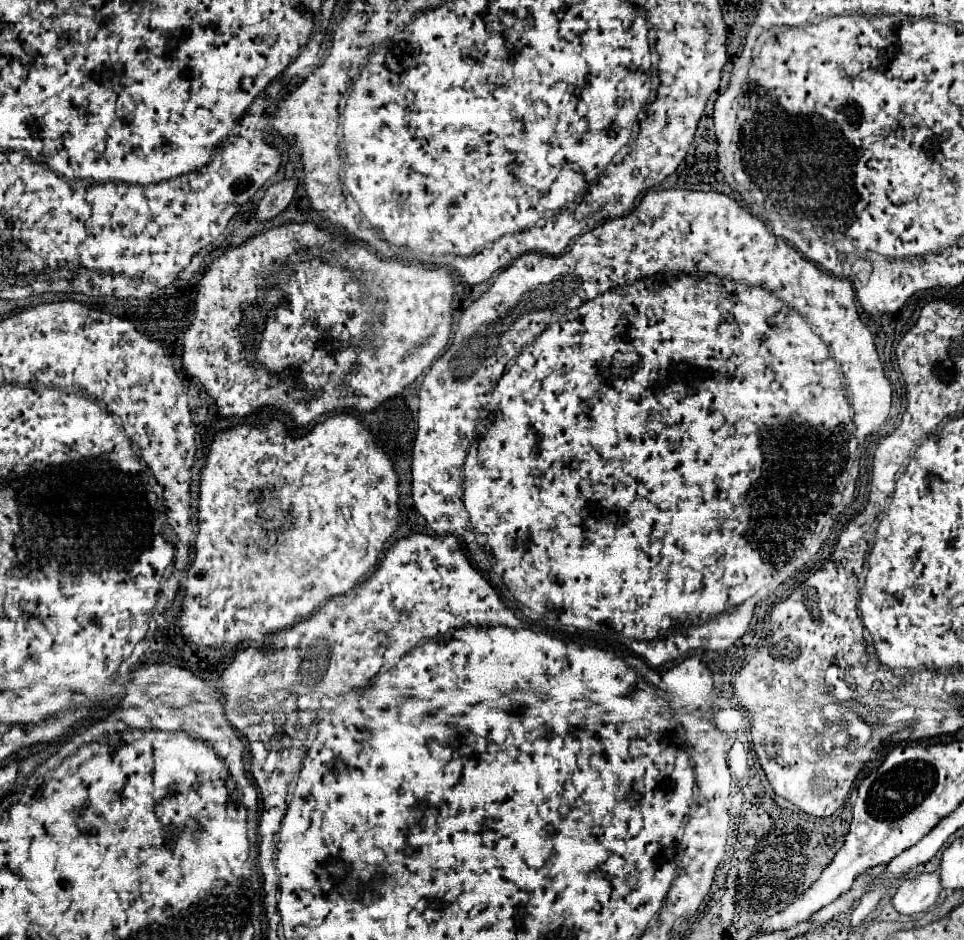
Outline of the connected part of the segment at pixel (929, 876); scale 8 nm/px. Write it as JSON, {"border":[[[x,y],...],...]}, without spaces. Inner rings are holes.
{"border":[[[923,872],[909,880],[903,880],[893,896],[893,906],[899,914],[919,914],[935,906],[941,892],[941,880],[937,872]]]}

